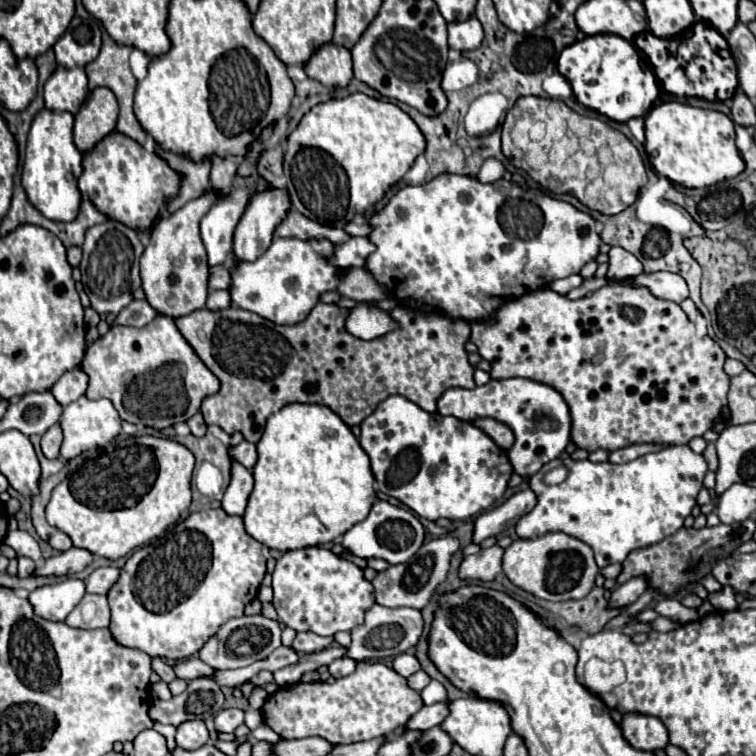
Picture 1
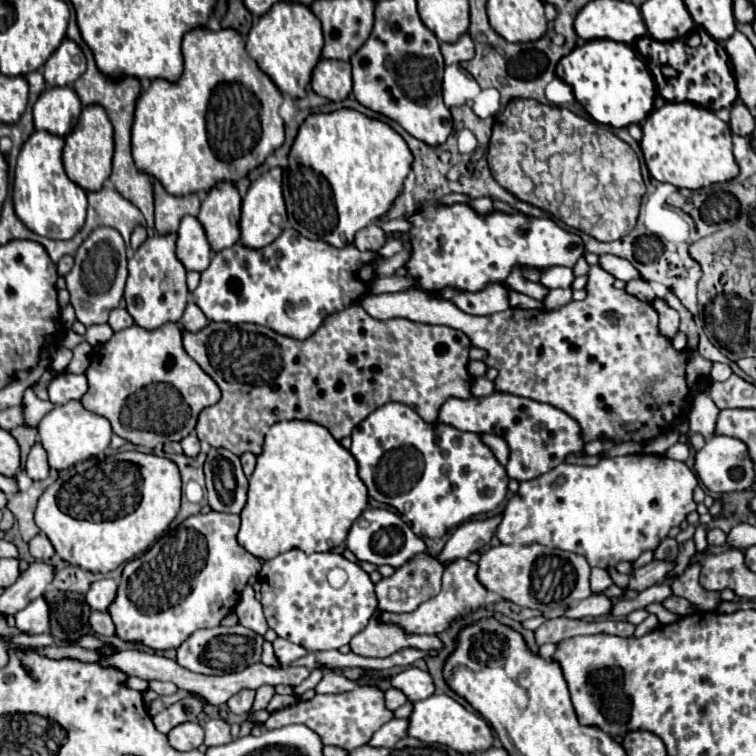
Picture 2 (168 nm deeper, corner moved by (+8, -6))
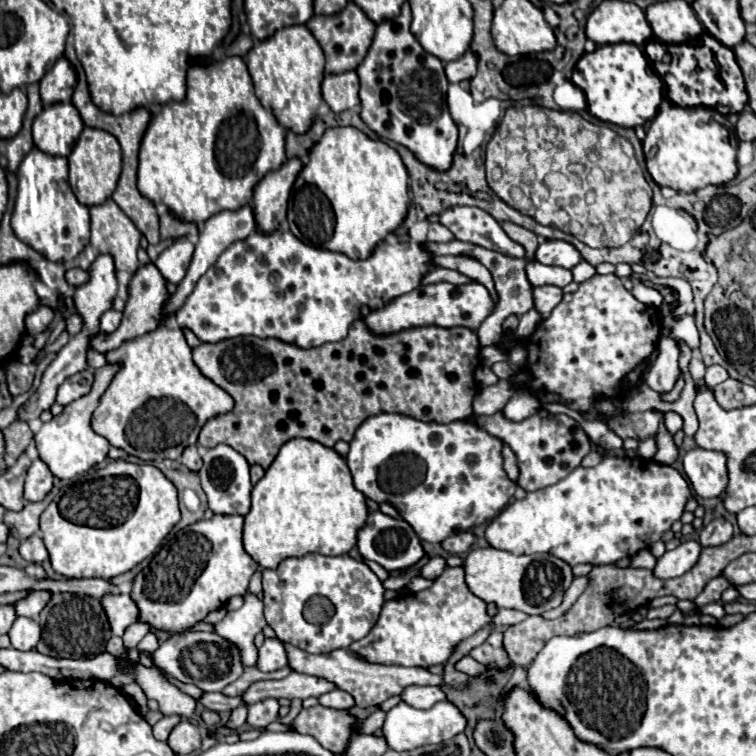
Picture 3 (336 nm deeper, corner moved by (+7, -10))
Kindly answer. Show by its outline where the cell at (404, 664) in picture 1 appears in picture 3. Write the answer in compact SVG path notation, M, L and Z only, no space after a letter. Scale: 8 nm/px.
M416 684L404 688L400 698L412 708L422 708L422 710L432 708L440 700L446 700L444 692L438 686L416 686Z

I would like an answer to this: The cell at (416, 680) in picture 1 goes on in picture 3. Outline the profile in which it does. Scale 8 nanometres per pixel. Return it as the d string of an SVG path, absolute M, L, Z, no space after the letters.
M376 708L376 710L364 720L360 732L362 732L362 734L374 734L374 732L378 732L378 730L382 728L384 720L386 720L386 712L380 710L380 708Z

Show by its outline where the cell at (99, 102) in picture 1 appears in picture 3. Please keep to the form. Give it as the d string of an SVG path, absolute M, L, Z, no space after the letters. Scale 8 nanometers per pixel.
M86 126L82 130L72 154L68 156L68 164L70 164L70 186L76 194L76 198L80 200L80 204L84 204L84 206L102 204L106 198L112 196L118 176L120 176L120 168L122 168L120 144L110 132Z

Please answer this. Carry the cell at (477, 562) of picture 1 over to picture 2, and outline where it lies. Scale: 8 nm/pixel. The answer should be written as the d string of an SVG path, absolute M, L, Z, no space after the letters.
M457 558L445 566L443 572L443 586L441 592L419 604L419 608L415 608L415 612L403 612L403 614L395 614L395 612L379 612L379 620L383 620L383 624L399 624L407 634L441 634L443 630L447 630L457 618L481 608L487 600L487 590L479 584L477 580L477 564L465 560L465 558Z

